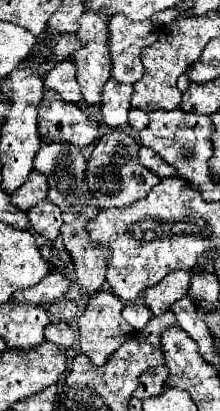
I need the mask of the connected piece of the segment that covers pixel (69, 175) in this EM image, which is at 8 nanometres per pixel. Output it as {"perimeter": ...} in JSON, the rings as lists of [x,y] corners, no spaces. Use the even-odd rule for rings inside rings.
{"perimeter":[[[48,142],[42,144],[40,152],[34,158],[34,170],[44,174],[48,180],[48,200],[52,200],[60,210],[62,210],[62,240],[64,248],[70,254],[74,268],[76,268],[76,278],[84,294],[96,294],[100,286],[106,280],[106,266],[108,266],[108,250],[104,246],[92,246],[88,242],[88,232],[84,226],[100,214],[100,208],[96,206],[96,200],[92,198],[92,192],[88,190],[86,184],[86,158],[80,148],[72,146],[70,142]]]}

